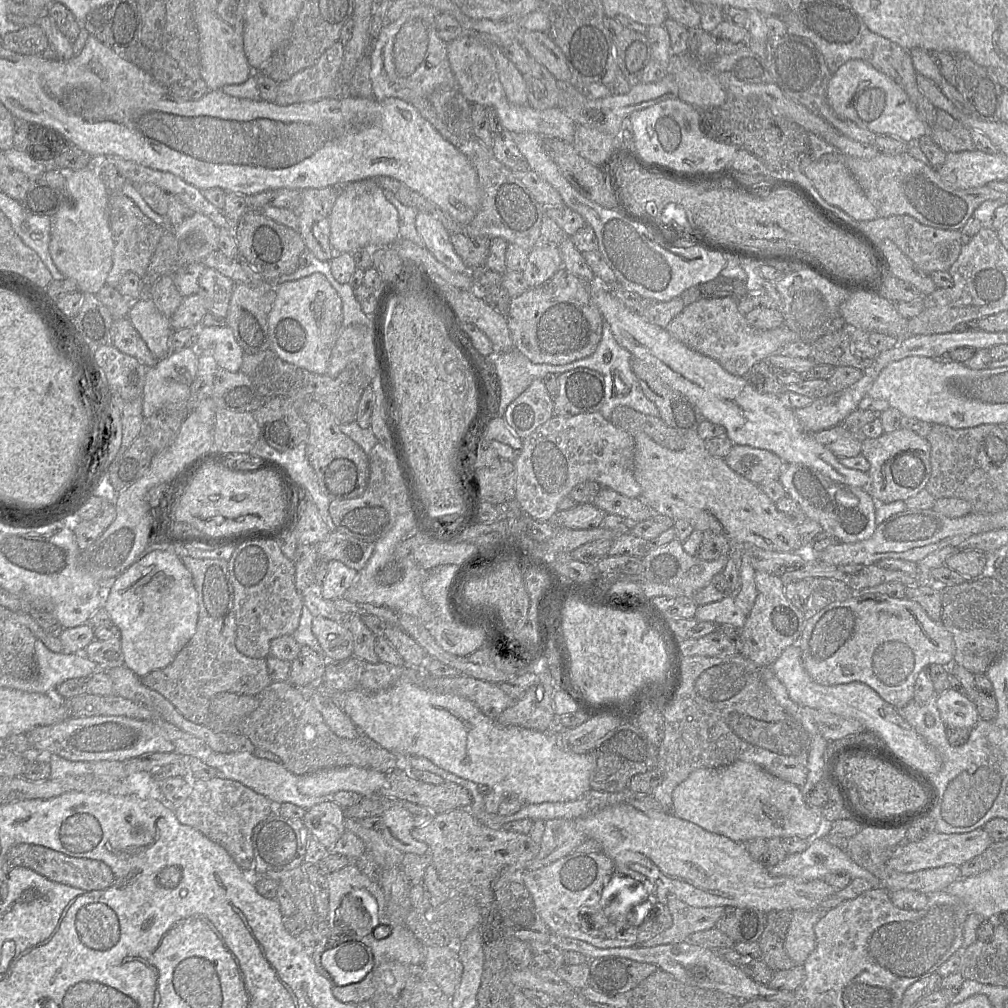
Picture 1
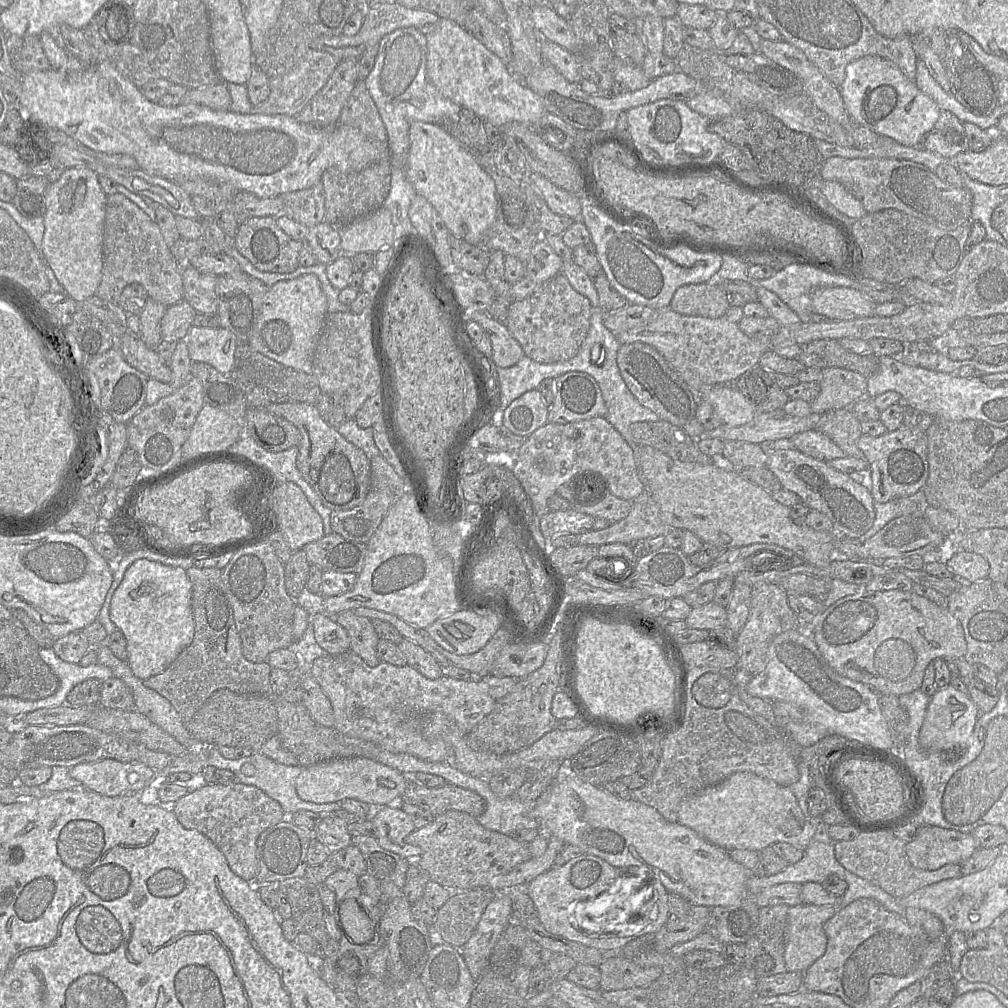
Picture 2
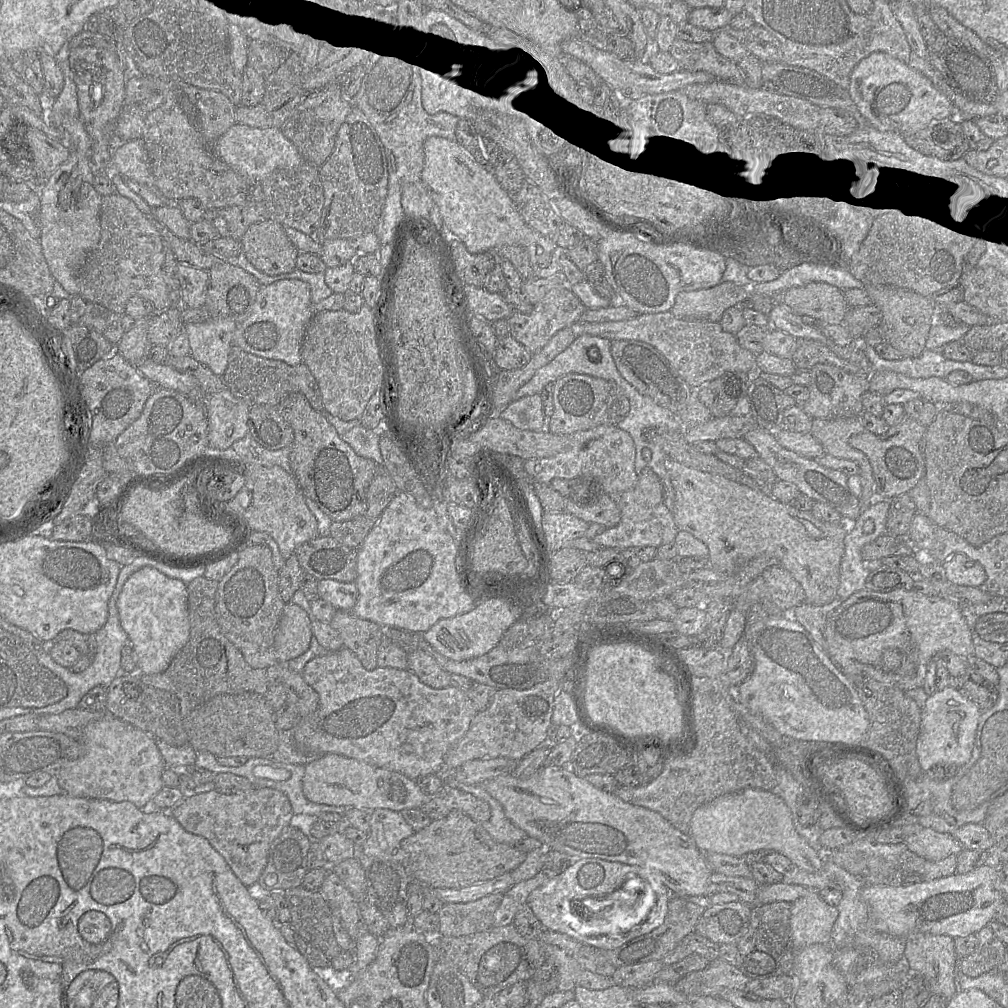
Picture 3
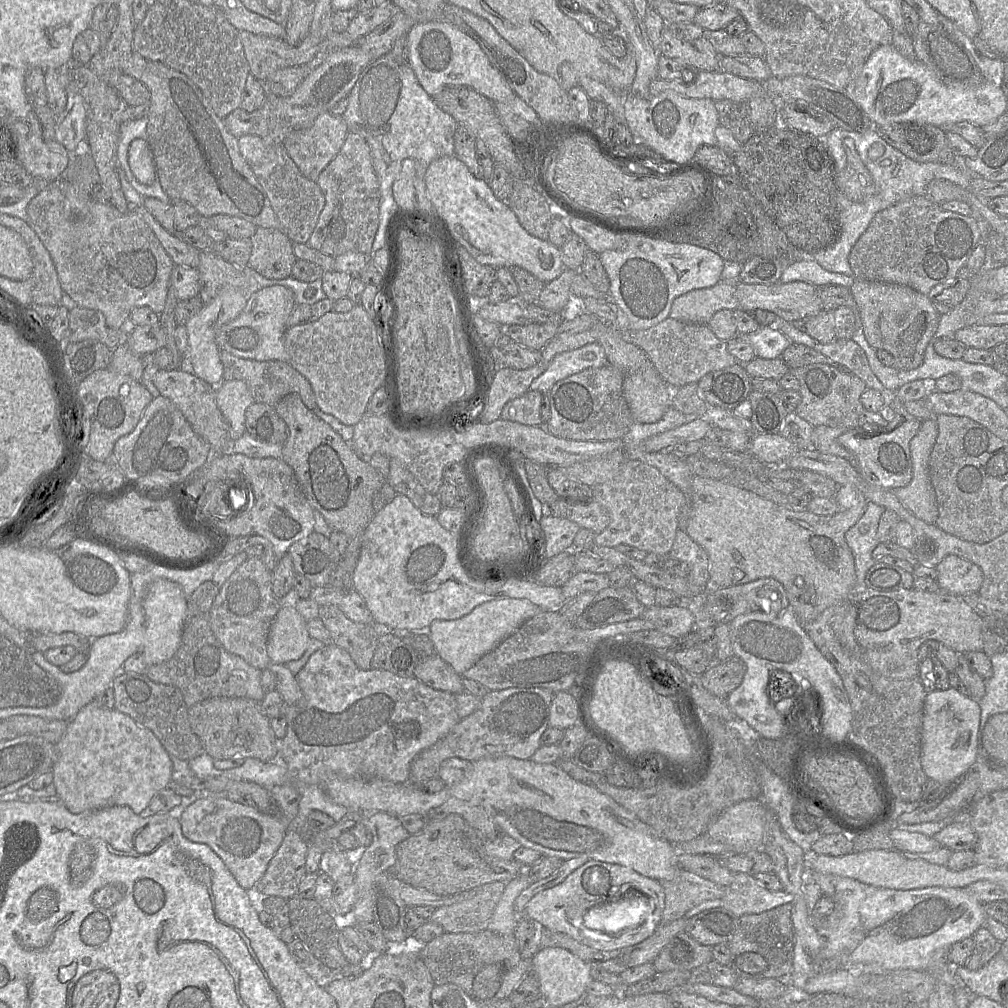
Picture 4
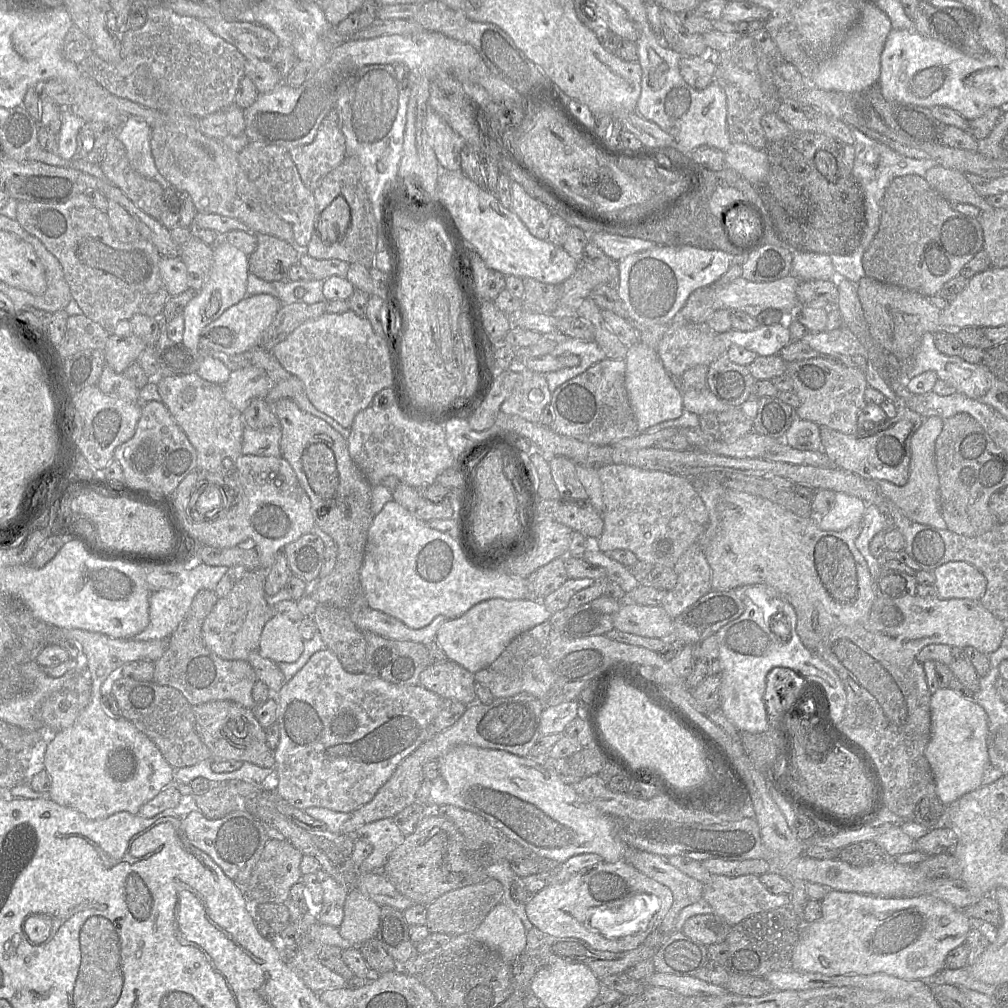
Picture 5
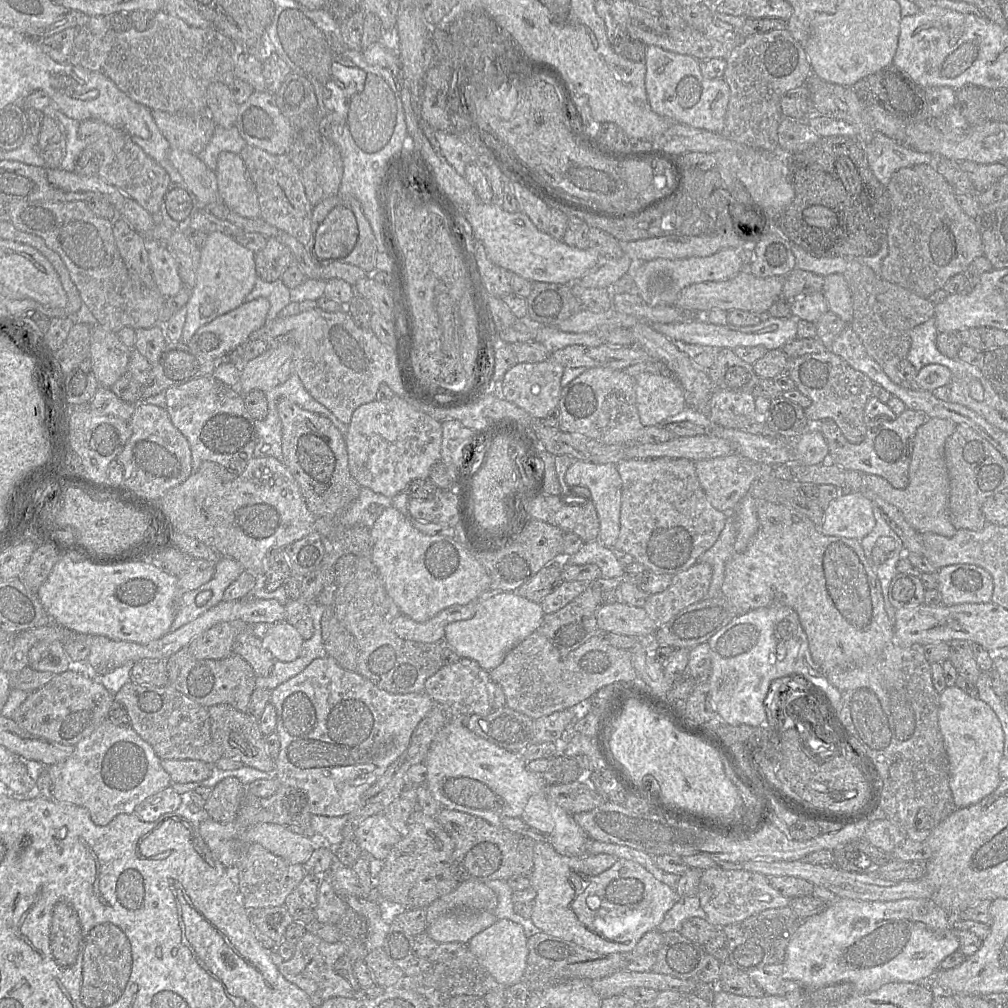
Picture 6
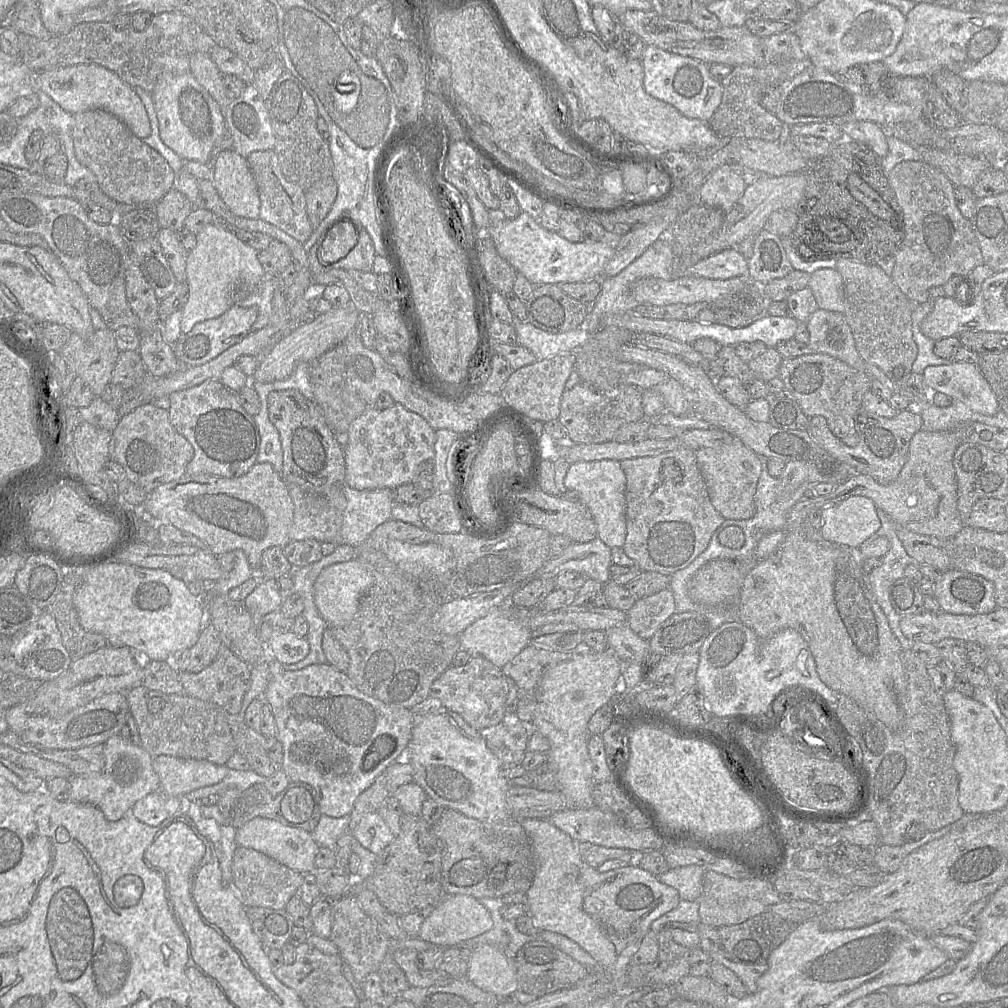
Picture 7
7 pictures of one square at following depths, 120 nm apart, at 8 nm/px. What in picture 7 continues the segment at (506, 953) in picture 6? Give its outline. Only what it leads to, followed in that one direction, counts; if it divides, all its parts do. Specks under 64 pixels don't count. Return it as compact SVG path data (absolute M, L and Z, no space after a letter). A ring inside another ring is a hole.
M491 944L472 950L467 977L477 987L499 998L510 997L518 990L515 960Z

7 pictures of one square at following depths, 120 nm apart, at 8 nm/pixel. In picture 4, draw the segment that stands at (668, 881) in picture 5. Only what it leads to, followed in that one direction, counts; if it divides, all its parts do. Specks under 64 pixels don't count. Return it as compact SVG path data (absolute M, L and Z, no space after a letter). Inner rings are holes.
M680 867L675 879L659 882L666 896L661 924L684 917L687 911L704 901L722 899L726 890L726 887Z

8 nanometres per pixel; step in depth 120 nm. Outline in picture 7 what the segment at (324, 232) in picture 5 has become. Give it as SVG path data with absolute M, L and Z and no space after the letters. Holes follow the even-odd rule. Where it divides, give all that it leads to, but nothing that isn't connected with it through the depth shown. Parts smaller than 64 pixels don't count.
M351 218L333 223L327 228L325 238L318 248L318 258L327 263L336 262L353 249L357 240L357 230Z

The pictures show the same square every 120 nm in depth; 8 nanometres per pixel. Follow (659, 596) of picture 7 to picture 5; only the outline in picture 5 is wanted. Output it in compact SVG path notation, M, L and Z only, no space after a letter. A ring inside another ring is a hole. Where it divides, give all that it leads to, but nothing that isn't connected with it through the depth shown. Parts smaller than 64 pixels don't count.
M699 543L691 545L673 568L677 584L666 593L661 606L670 618L675 619L712 590L712 571Z

